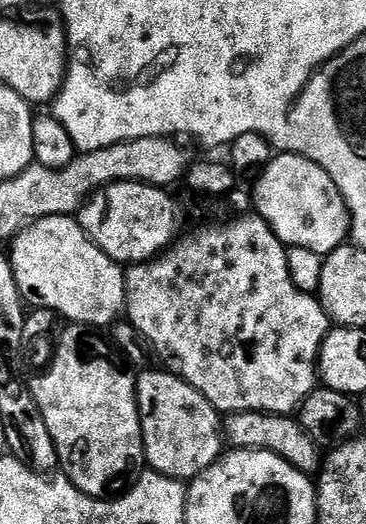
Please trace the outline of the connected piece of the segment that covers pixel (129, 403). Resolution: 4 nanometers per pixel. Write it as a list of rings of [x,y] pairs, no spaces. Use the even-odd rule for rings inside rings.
[[[79,324],[65,327],[52,367],[41,378],[31,379],[32,395],[42,412],[42,420],[46,420],[46,428],[50,428],[50,440],[54,440],[64,477],[91,498],[112,500],[127,494],[146,469],[140,409],[136,403],[137,375],[115,345],[100,335],[103,333],[99,329]],[[96,354],[104,354],[104,362]]]

